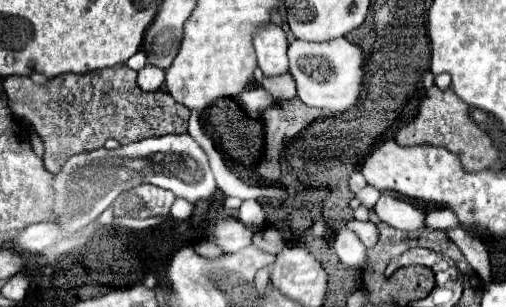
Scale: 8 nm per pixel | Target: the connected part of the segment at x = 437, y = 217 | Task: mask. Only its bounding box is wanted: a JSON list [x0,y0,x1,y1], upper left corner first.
[426,210,458,230]

